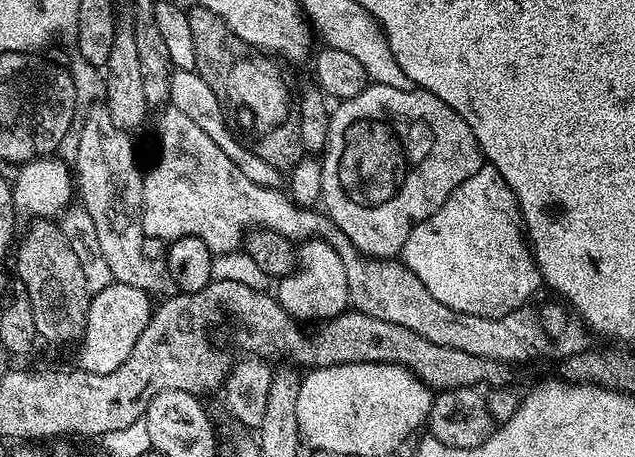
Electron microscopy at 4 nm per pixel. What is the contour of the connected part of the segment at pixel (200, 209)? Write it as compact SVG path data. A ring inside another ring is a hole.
M171 108L164 112L156 126L160 133L160 155L156 158L156 167L144 174L144 186L140 190L140 223L149 239L161 238L161 243L167 244L186 236L198 236L198 240L202 240L202 244L209 246L213 255L217 255L241 249L242 235L249 230L273 230L289 240L320 237L334 247L342 258L343 267L346 268L348 299L353 309L386 323L410 328L431 343L513 364L534 357L542 358L548 354L556 360L563 360L593 347L594 340L588 328L575 317L570 318L571 313L559 301L540 302L534 306L525 304L504 314L502 318L459 313L442 304L401 261L370 259L360 254L346 234L329 220L327 213L297 206L283 189L275 190L262 184L254 184L254 180L247 178L242 168L238 168L238 164L234 164L234 160L230 160L230 156L226 156L226 152L222 152L222 148L218 148L218 144L214 144L214 140L210 140L210 136L206 136L206 132L202 132L202 128L194 124L194 120L190 120L190 116L182 116L182 112Z

